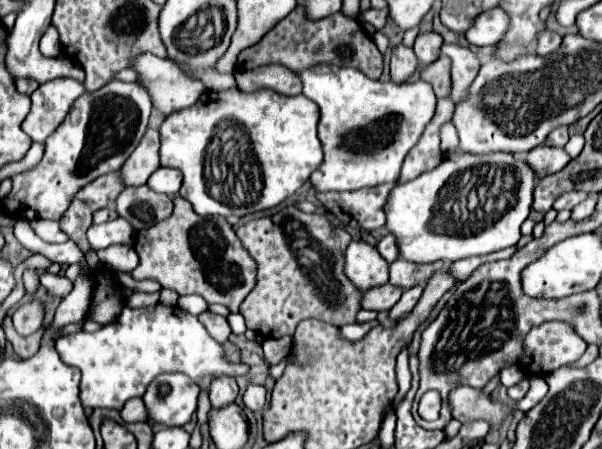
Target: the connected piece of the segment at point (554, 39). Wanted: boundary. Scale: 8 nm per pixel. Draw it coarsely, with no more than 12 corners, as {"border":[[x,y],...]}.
{"border":[[545,30],[537,40],[537,54],[547,56],[561,46],[557,32]]}

